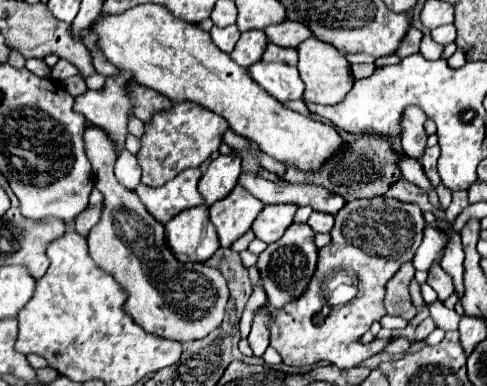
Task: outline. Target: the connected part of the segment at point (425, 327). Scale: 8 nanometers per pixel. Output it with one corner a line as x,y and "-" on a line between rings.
425,318
419,326
417,326
417,332
415,332
415,340
425,340
433,330
435,330
437,326
435,326
435,322
433,322
433,318

